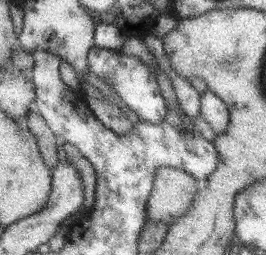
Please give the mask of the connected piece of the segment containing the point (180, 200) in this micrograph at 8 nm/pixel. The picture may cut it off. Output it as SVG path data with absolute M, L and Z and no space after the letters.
M158 167L146 202L146 222L160 222L169 228L176 218L187 213L192 196L196 195L196 180L184 170L173 167Z

